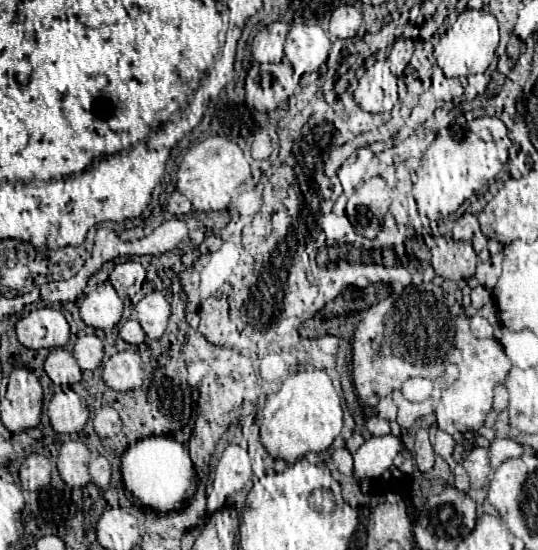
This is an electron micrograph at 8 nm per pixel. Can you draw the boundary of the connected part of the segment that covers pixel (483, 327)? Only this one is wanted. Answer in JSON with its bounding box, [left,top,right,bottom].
[470,315,494,339]

